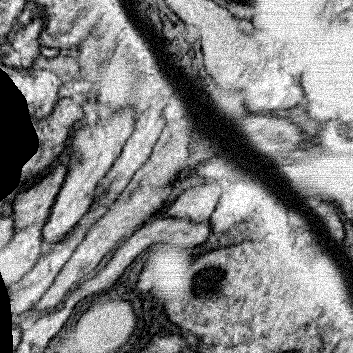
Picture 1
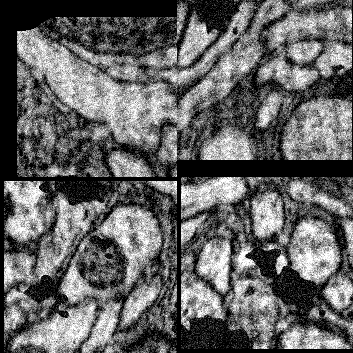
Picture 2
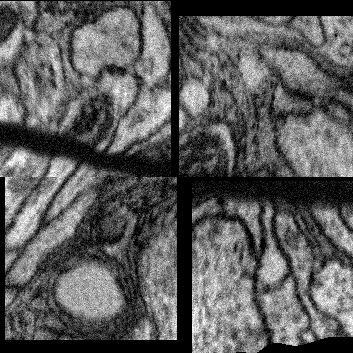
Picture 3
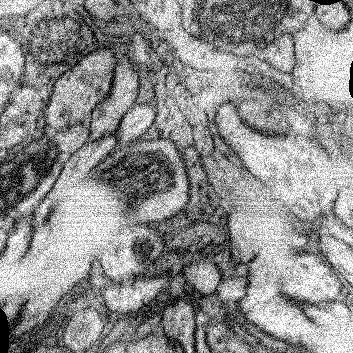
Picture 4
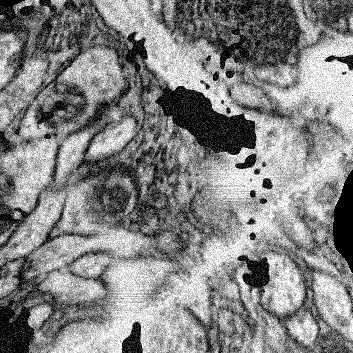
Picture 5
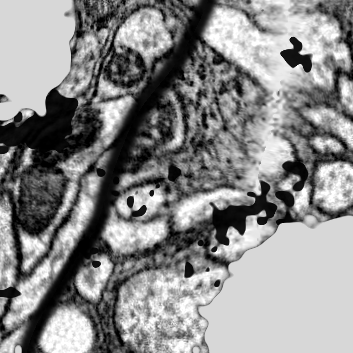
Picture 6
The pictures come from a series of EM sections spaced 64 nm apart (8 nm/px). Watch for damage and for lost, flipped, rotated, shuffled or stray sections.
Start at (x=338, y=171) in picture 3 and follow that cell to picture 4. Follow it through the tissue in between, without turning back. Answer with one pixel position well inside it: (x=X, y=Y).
(x=298, y=174)

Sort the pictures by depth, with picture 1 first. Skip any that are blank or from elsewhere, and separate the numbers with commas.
1, 2, 5, 6, 4, 3

